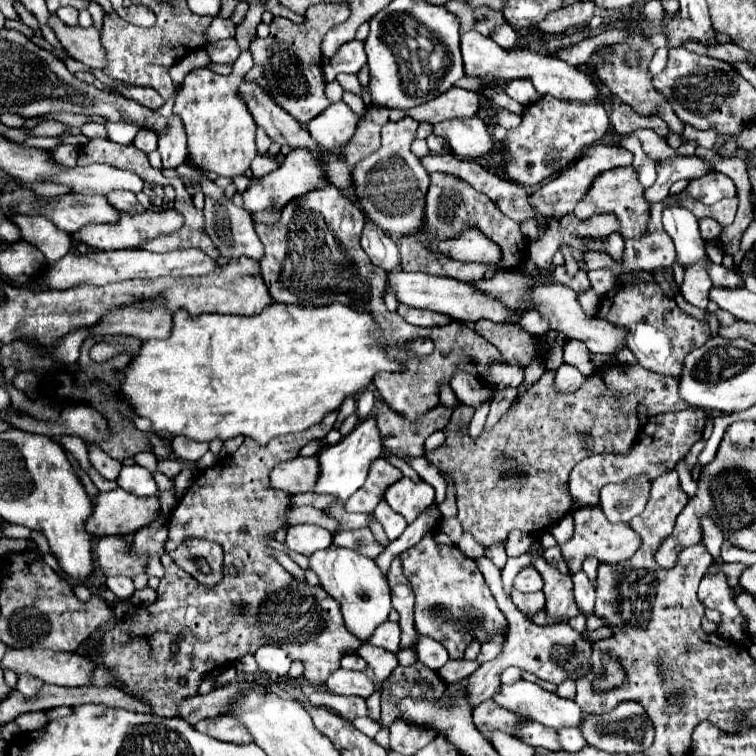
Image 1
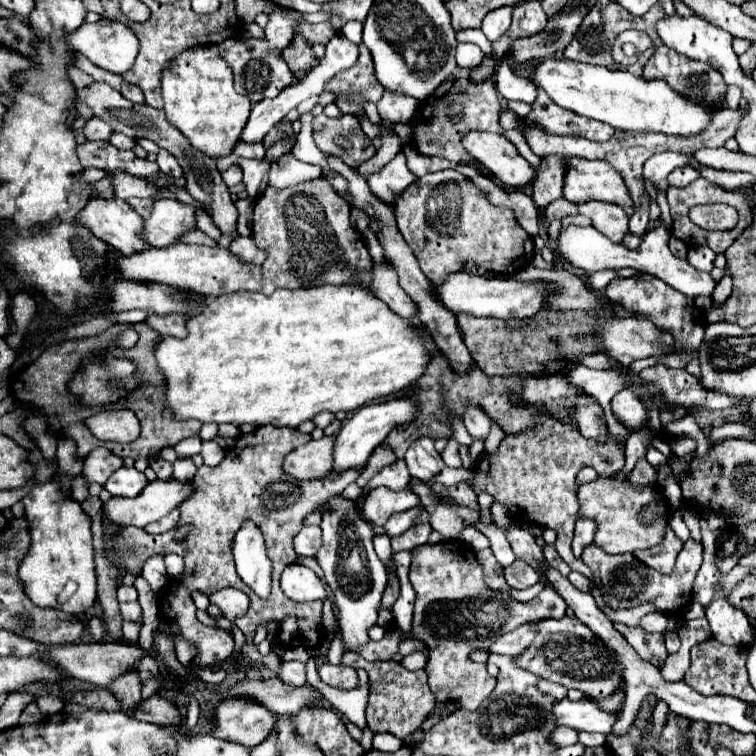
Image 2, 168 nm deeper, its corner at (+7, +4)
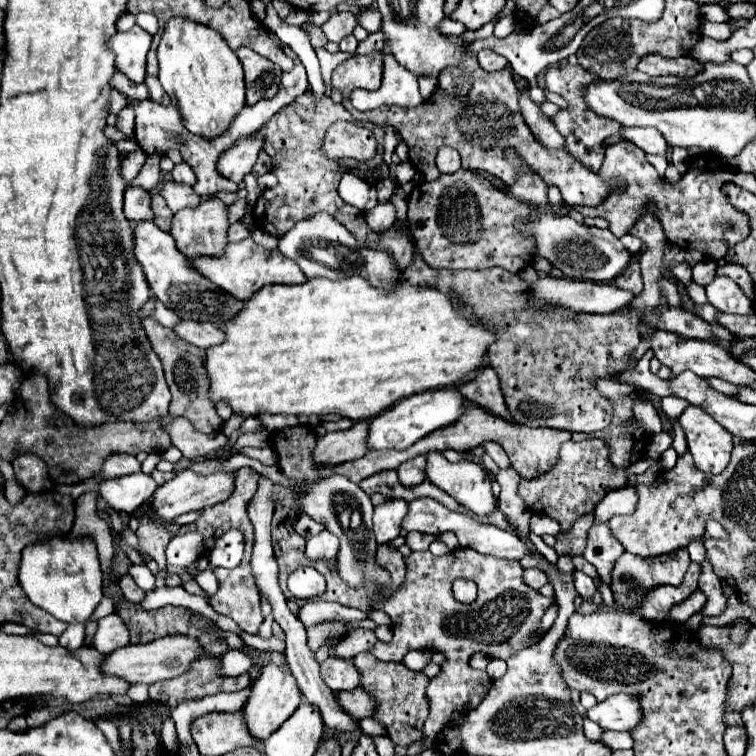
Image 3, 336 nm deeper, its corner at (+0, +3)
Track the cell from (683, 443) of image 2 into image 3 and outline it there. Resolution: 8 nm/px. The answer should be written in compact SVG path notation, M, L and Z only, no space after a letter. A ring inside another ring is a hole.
M689 405L681 417L679 423L685 431L689 453L693 455L695 467L705 473L721 473L731 457L735 437L725 431L713 417L705 415L701 407Z

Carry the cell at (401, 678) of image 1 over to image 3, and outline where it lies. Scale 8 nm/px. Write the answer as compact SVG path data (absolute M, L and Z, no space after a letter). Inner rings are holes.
M359 653L355 659L353 659L357 671L361 673L361 687L379 701L377 705L377 711L375 711L375 719L379 719L383 725L387 725L389 729L389 737L395 745L401 745L401 747L409 747L413 745L415 741L419 741L423 737L423 723L429 715L429 703L427 703L427 685L429 685L429 677L423 675L423 673L417 673L417 671L411 671L409 667L405 667L405 663L385 663L385 661L379 661L375 659L371 653Z

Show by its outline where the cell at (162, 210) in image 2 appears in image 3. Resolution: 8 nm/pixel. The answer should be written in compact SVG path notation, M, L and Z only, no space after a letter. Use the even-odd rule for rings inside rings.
M209 199L203 201L197 209L183 209L173 215L171 235L177 243L177 249L185 253L187 257L197 255L221 255L227 247L227 229L229 229L229 217L227 217L227 205L221 199Z

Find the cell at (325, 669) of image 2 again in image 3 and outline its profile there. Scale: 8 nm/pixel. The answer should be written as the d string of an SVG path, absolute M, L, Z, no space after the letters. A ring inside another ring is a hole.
M329 655L321 663L321 677L333 691L353 691L359 685L359 671L351 661Z

